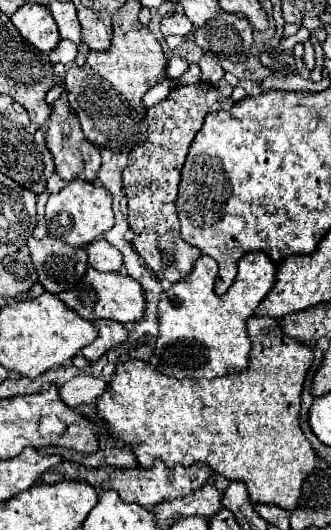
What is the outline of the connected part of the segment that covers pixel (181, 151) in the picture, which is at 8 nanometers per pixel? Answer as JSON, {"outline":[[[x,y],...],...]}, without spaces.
{"outline":[[[209,82],[175,86],[165,100],[147,110],[149,136],[141,146],[137,146],[137,150],[131,150],[129,162],[123,168],[123,188],[127,196],[129,224],[135,232],[135,250],[163,282],[179,282],[191,272],[197,258],[201,256],[201,250],[185,242],[179,234],[179,218],[175,214],[179,174],[193,138],[203,126],[205,114],[227,110],[231,106],[233,100],[225,98]]]}

